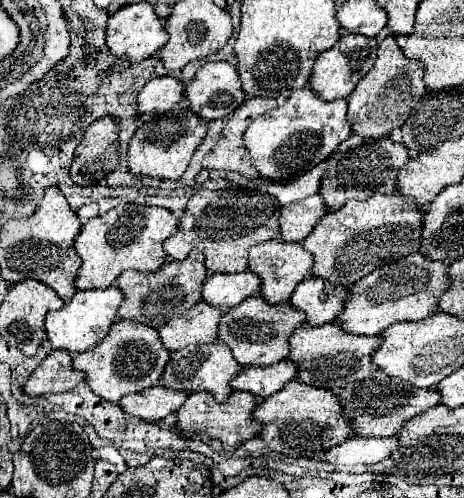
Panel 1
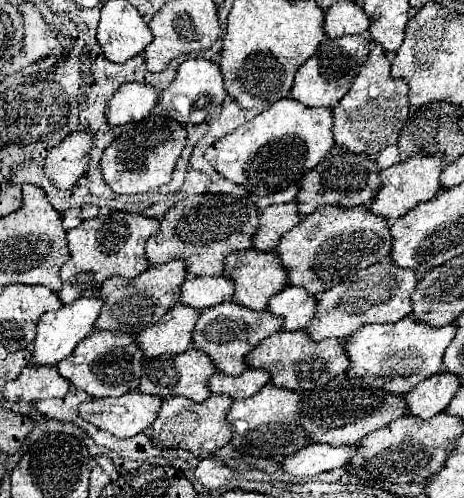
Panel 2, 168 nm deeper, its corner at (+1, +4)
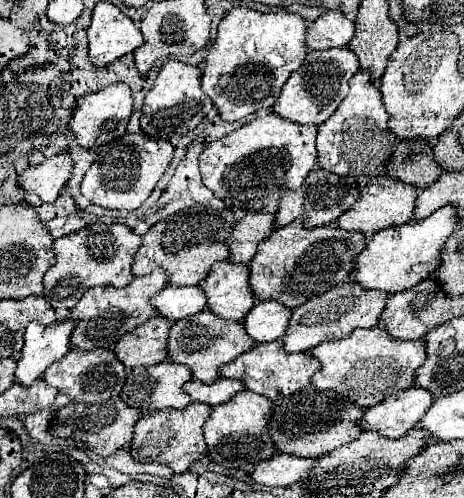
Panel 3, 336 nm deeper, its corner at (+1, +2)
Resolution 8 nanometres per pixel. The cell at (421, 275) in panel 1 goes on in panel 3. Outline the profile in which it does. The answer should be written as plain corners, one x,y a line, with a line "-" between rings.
352,277
346,281
346,285
338,285
334,289
328,289
326,293
312,297
304,305
296,307
288,331
284,335
284,349
290,353
296,351
308,351
324,341
336,341
348,337
354,329
372,329
380,323
380,315
386,307
390,293
382,293
378,289
364,289
360,283
356,283

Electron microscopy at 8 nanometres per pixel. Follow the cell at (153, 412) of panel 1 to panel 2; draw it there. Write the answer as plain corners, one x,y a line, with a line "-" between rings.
130,391
122,397
106,397
106,399
86,401
86,403
82,403
82,407
78,407
78,415
82,419
86,419
88,423
92,423
94,427
112,433
114,437
128,439
128,437
134,437
134,435
142,433
146,427
152,425
152,421
158,415
160,405
162,405
160,397
156,399
154,395
142,395
140,391

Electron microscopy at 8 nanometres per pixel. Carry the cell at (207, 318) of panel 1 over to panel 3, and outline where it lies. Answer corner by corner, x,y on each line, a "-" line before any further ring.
158,315
132,333
126,333
126,337
122,337
114,347
114,353
128,369
162,363
168,359
170,329
172,321

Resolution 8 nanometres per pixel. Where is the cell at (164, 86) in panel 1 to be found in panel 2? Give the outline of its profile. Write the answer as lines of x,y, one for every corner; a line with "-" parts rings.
124,83
106,103
108,125
126,125
128,121
142,121
156,105
158,93
154,87
140,83

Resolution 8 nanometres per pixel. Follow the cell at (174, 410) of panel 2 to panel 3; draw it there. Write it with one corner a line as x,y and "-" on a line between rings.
190,403
182,411
164,409
158,413
142,413
140,421
134,427
134,439
132,439
132,451
136,461
168,463
174,473
188,471
188,467
208,451
202,431
204,431
204,423
210,417
210,411
212,411
210,405

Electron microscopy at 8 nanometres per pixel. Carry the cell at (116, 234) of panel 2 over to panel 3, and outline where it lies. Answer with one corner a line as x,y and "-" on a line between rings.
92,223
76,233
64,235
60,239
54,241
54,249
56,251
84,251
84,255
58,255
56,263
46,271
44,275
44,297
50,301
50,305
54,309
72,309
78,299
84,295
86,289
90,287
98,287
98,285
114,285
114,287
126,287
134,281
132,275
132,259
136,255
136,251
142,245
142,235
134,233
130,227
122,225
122,223

